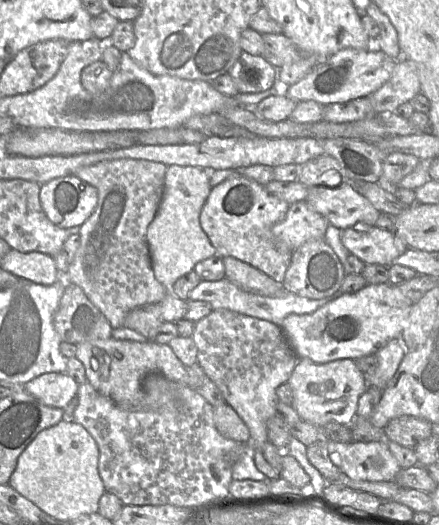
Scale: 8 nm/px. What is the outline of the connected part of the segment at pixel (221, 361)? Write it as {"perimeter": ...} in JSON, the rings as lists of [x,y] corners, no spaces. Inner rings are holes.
{"perimeter":[[[217,309],[195,323],[192,334],[197,346],[197,363],[206,376],[221,391],[225,402],[241,417],[249,429],[247,451],[253,451],[268,441],[267,422],[277,414],[279,402],[276,389],[287,382],[297,363],[297,356],[280,326],[227,309]]]}

